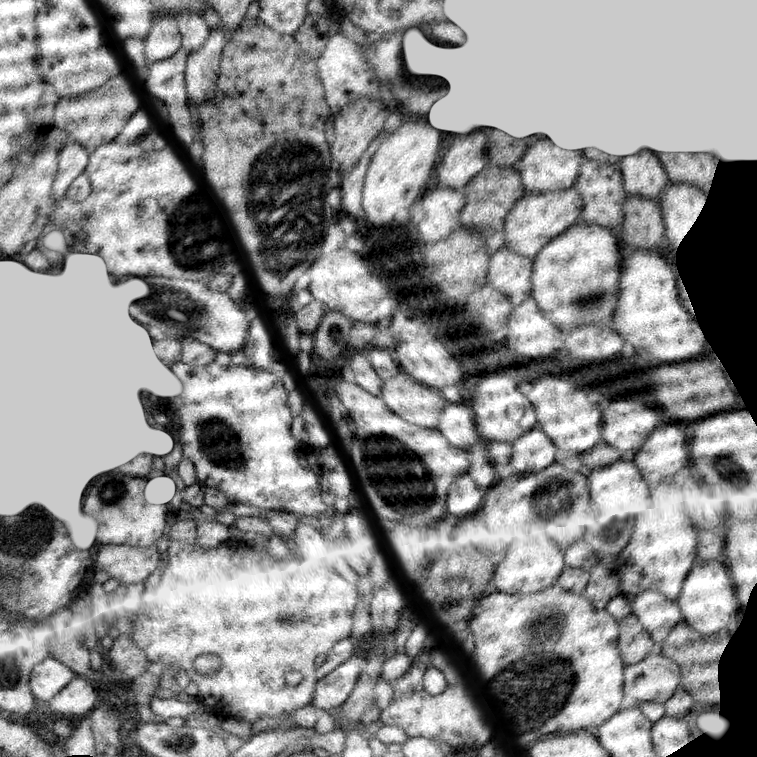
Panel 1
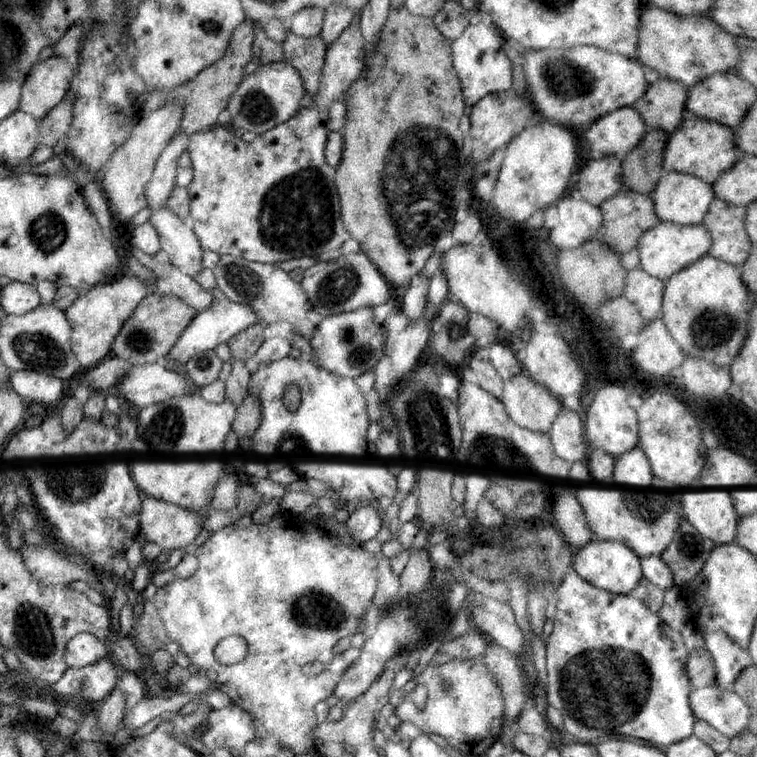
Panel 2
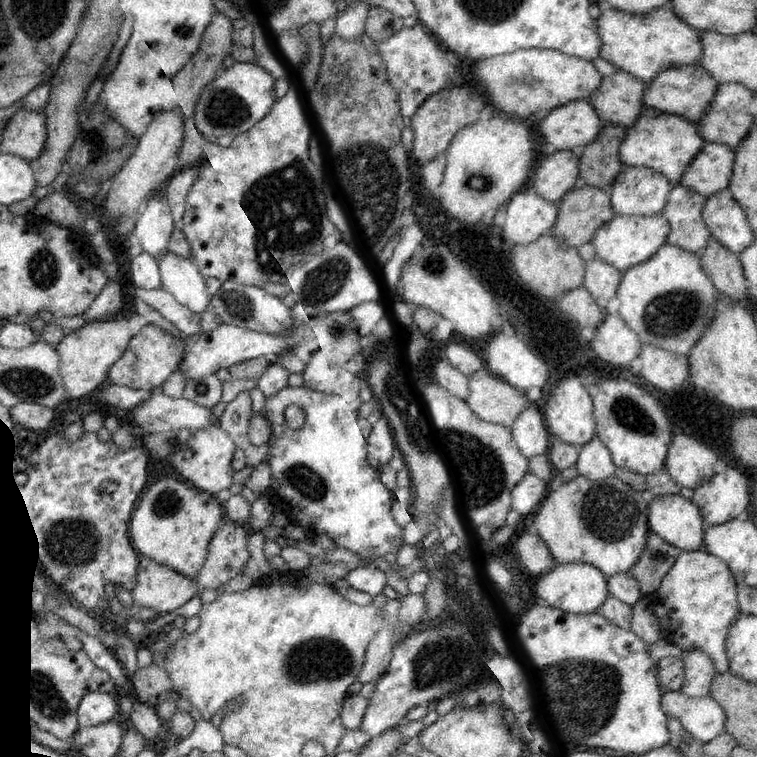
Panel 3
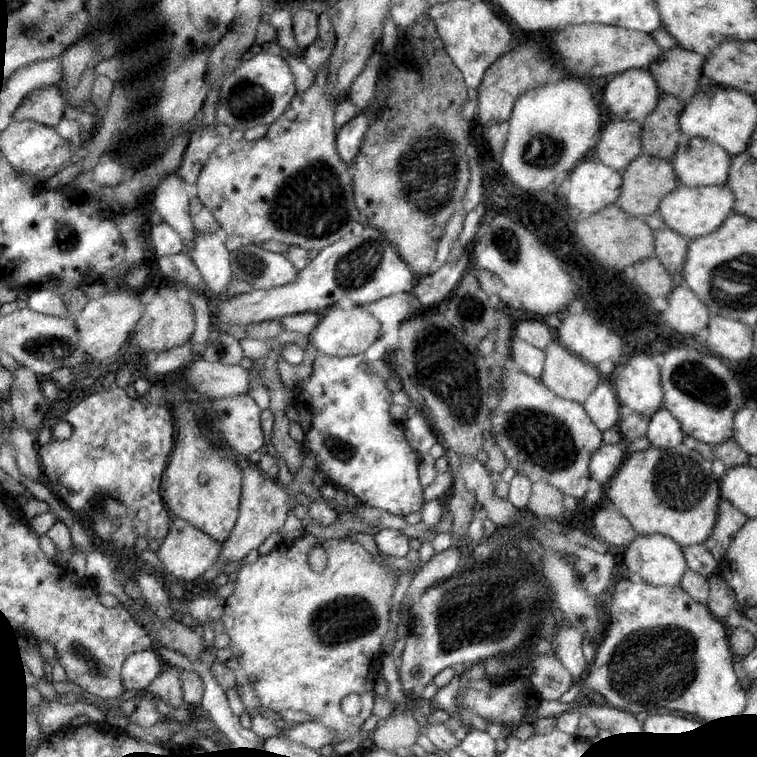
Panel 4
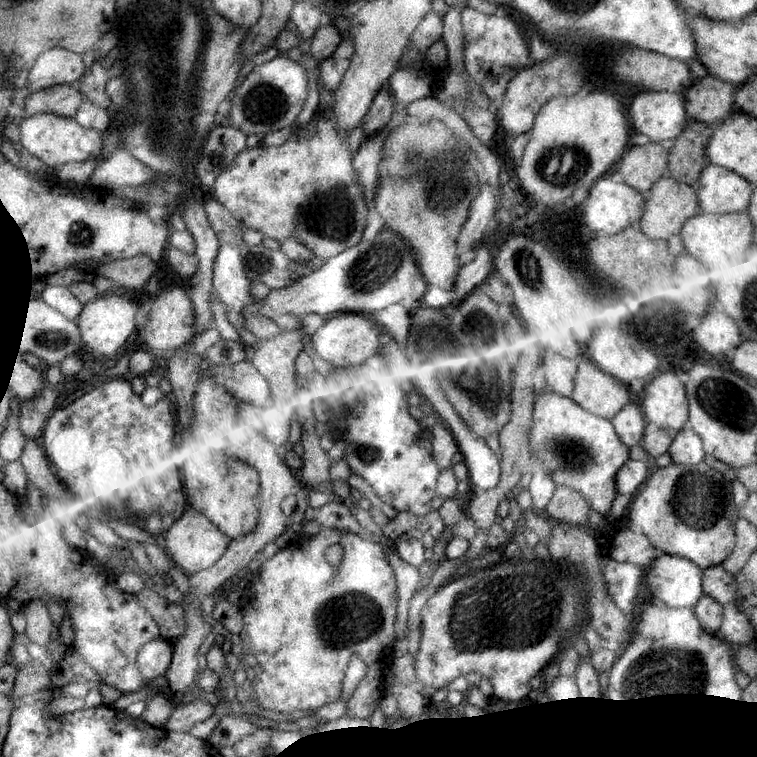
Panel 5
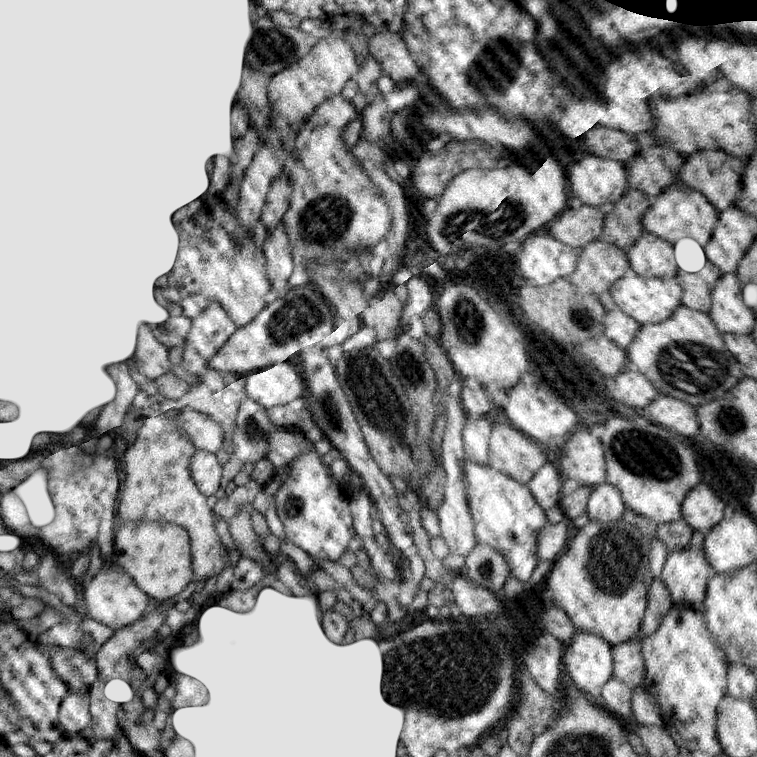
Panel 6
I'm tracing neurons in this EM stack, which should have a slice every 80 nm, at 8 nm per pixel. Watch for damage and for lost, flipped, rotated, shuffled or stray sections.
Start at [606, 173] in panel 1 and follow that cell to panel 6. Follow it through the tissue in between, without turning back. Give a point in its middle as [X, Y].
[697, 277]

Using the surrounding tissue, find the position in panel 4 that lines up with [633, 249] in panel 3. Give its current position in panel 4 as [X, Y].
[693, 215]

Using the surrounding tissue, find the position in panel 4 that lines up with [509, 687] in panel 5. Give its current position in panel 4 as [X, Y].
[501, 681]

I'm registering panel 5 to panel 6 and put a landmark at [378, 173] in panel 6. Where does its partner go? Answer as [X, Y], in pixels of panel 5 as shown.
[468, 104]

